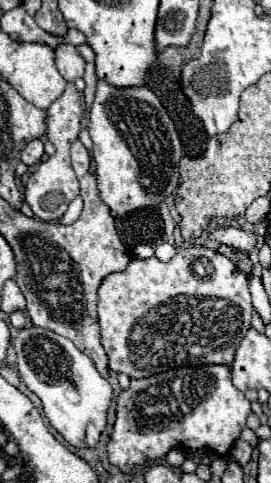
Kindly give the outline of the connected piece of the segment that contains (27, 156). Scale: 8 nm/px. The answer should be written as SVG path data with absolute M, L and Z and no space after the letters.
M32 140L32 142L28 142L26 148L22 150L20 160L22 160L26 166L32 166L32 164L36 164L36 162L40 160L42 154L44 154L44 144L42 144L42 140Z

